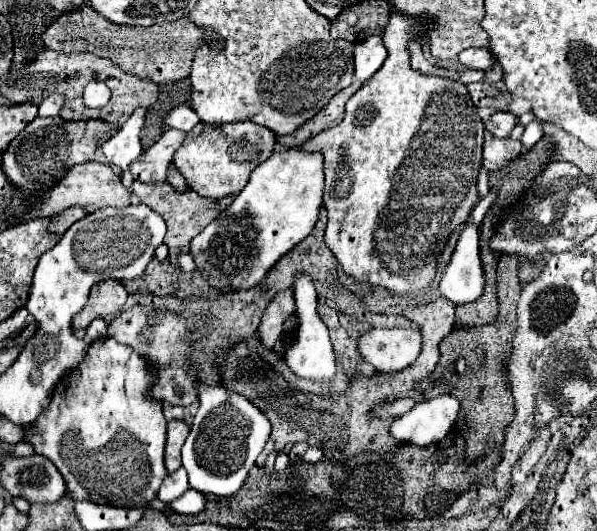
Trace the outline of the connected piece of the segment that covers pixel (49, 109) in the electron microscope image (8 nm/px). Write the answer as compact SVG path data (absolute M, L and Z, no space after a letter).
M52 95L46 101L40 103L38 107L38 117L50 117L50 115L58 115L58 109L62 107L64 97L62 95Z

